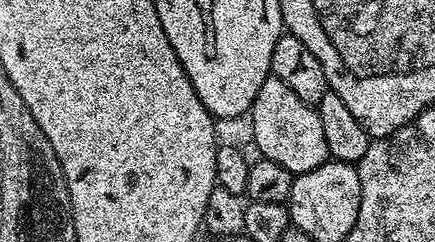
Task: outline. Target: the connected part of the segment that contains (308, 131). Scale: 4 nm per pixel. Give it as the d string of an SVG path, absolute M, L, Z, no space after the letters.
M268 77L258 88L258 96L254 96L254 104L250 111L252 132L250 138L257 142L264 157L274 160L274 164L282 164L293 176L305 174L322 163L329 161L326 148L326 136L322 136L322 120L317 107L308 106L282 80Z

